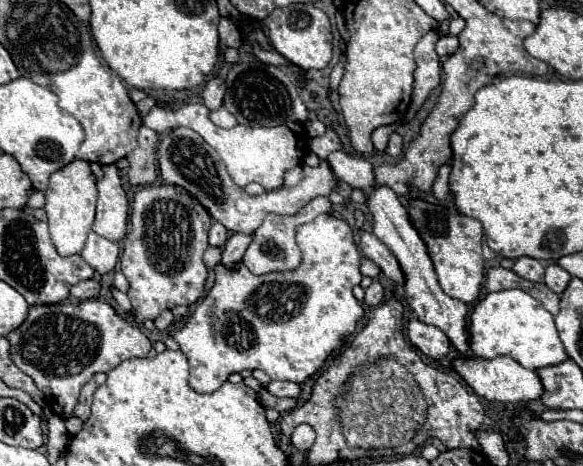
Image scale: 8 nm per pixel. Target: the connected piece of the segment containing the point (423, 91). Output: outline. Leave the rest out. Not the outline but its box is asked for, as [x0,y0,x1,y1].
[407,31,441,121]

